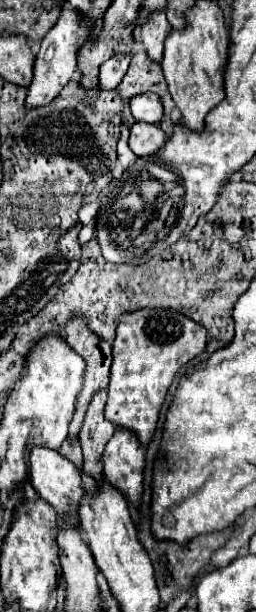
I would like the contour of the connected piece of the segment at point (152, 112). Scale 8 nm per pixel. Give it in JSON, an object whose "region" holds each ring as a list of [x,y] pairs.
{"region":[[[155,92],[139,94],[137,98],[133,98],[129,106],[131,106],[131,114],[135,116],[135,120],[151,122],[151,124],[159,124],[163,120],[163,104]]]}

